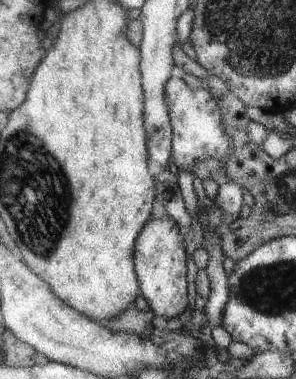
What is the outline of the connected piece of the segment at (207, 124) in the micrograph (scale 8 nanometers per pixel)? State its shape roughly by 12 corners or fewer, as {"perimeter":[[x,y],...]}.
{"perimeter":[[176,76],[163,86],[179,172],[225,162],[231,138],[215,98]]}

